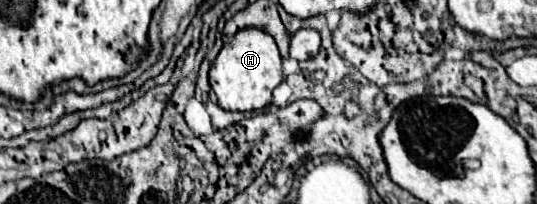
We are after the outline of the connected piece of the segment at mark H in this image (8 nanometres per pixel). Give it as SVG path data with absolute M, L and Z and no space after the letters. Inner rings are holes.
M253 26L239 30L227 44L223 44L209 70L209 84L223 110L259 110L269 106L271 92L281 80L281 56L275 40Z

